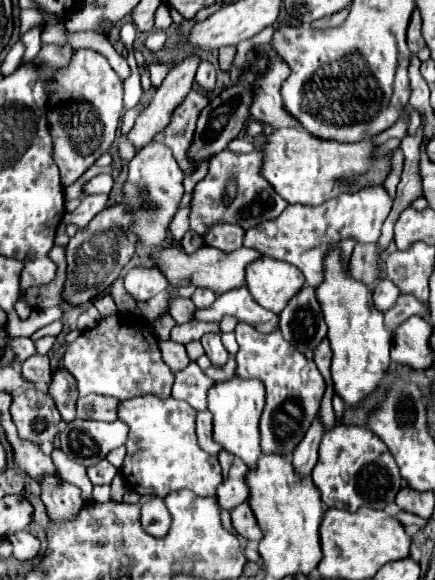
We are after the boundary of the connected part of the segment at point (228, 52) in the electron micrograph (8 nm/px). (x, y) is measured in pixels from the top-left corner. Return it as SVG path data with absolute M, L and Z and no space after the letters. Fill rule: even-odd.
M234 46L218 48L218 62L220 62L220 68L222 68L222 70L230 70L234 56L236 56L236 48L234 48Z

